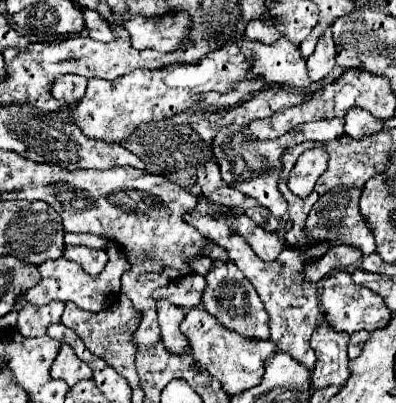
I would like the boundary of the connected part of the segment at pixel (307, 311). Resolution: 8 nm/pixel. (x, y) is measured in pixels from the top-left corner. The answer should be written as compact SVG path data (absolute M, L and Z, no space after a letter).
M196 184L186 188L188 192L192 192L198 198L198 204L192 212L188 212L184 216L184 220L188 220L188 224L192 224L204 238L214 240L214 244L222 246L230 260L244 272L244 276L256 286L268 314L270 314L270 340L284 352L288 352L290 356L294 356L298 362L302 362L306 368L314 368L314 350L310 348L310 336L316 330L316 326L322 322L322 308L320 308L320 300L318 300L318 290L316 284L304 284L304 280L300 280L300 268L304 268L304 262L300 258L300 252L296 250L284 250L280 254L280 258L276 262L264 262L260 260L252 248L248 246L248 242L232 232L230 224L226 220L216 220L214 212L228 212L228 216L240 216L244 214L244 210L240 208L228 208L228 206L220 206L210 202L208 198L202 196L200 188Z

